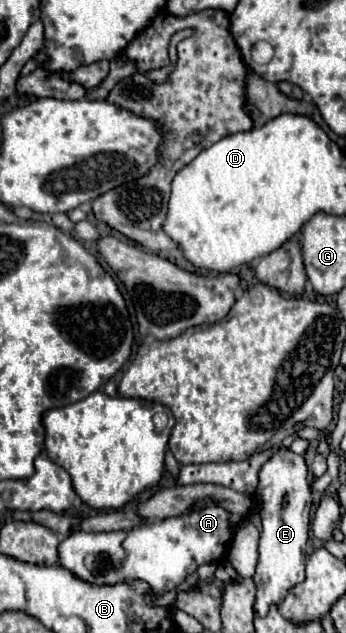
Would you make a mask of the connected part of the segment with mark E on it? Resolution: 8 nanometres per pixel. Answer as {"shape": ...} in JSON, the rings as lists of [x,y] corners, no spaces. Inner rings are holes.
{"shape":[[[278,450],[260,470],[260,484],[256,488],[256,498],[262,504],[262,534],[260,534],[260,560],[256,566],[256,614],[268,614],[270,604],[284,600],[284,592],[304,580],[306,562],[306,540],[308,540],[308,512],[312,506],[308,468],[300,454],[290,450]]]}

